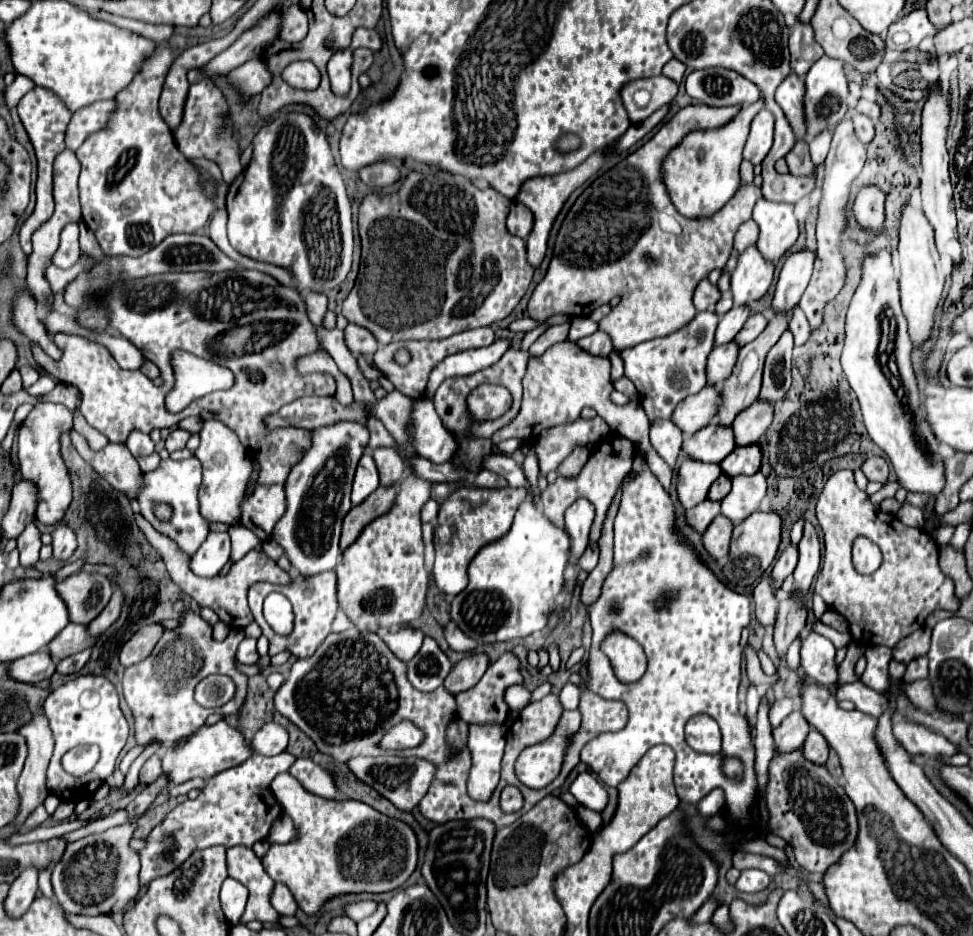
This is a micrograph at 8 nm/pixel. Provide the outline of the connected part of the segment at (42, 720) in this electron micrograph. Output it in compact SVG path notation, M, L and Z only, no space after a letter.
M42 709L38 711L38 717L34 715L34 719L30 723L26 723L24 727L20 727L18 733L22 737L26 737L26 743L28 743L26 765L24 765L24 771L18 779L18 791L20 791L22 803L20 803L20 811L18 811L14 825L20 827L26 821L26 817L34 811L34 807L40 805L48 795L46 767L52 759L54 737L48 727L46 713Z

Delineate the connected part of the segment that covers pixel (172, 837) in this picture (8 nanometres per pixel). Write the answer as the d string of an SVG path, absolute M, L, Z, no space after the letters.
M286 751L274 757L254 755L246 763L226 769L208 779L194 801L180 803L148 835L148 845L140 851L140 883L146 885L160 875L172 873L196 849L206 849L210 845L252 847L256 841L264 841L274 819L278 819L282 813L276 797L270 791L270 783L278 773L288 771L294 761L296 757Z

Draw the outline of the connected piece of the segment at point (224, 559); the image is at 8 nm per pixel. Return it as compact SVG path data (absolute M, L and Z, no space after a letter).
M208 533L198 551L190 557L190 569L200 577L214 577L230 559L228 533Z

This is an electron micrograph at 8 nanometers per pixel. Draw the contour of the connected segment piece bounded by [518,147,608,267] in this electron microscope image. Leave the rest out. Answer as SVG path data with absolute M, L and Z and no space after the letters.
M602 147L600 151L596 151L594 155L590 155L590 159L586 159L586 163L582 163L580 167L576 167L574 171L566 171L562 175L554 175L554 177L536 177L536 179L528 179L518 195L518 201L524 203L532 215L534 215L533 229L526 239L526 255L528 255L528 263L532 267L540 267L540 263L544 261L544 255L546 255L546 247L548 247L548 237L550 237L550 229L554 225L554 219L556 215L560 213L562 205L566 203L566 199L570 197L570 193L580 187L588 177L592 177L600 167L602 163L606 161L606 149Z

